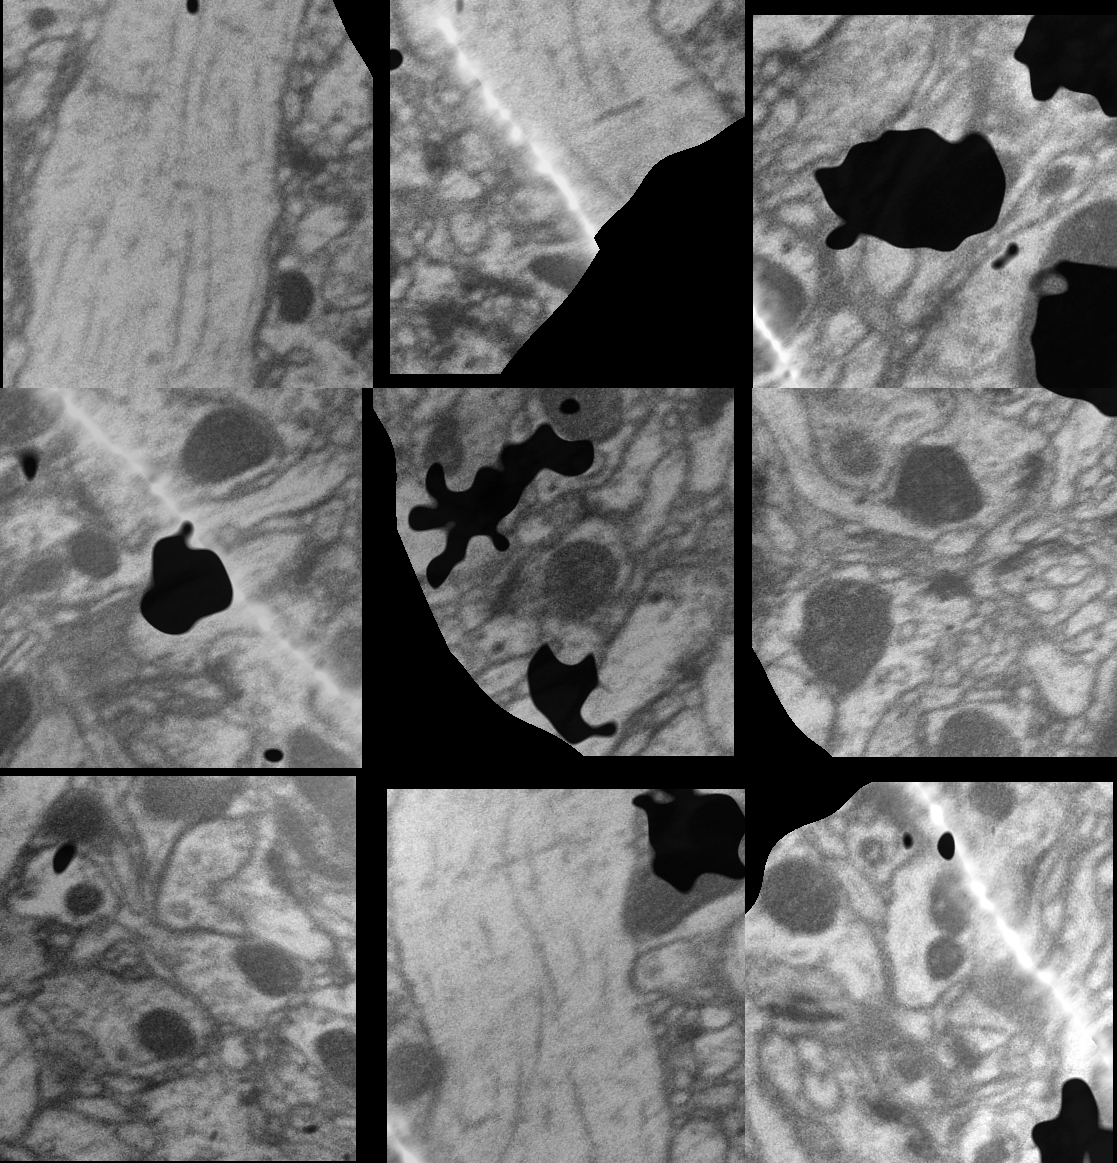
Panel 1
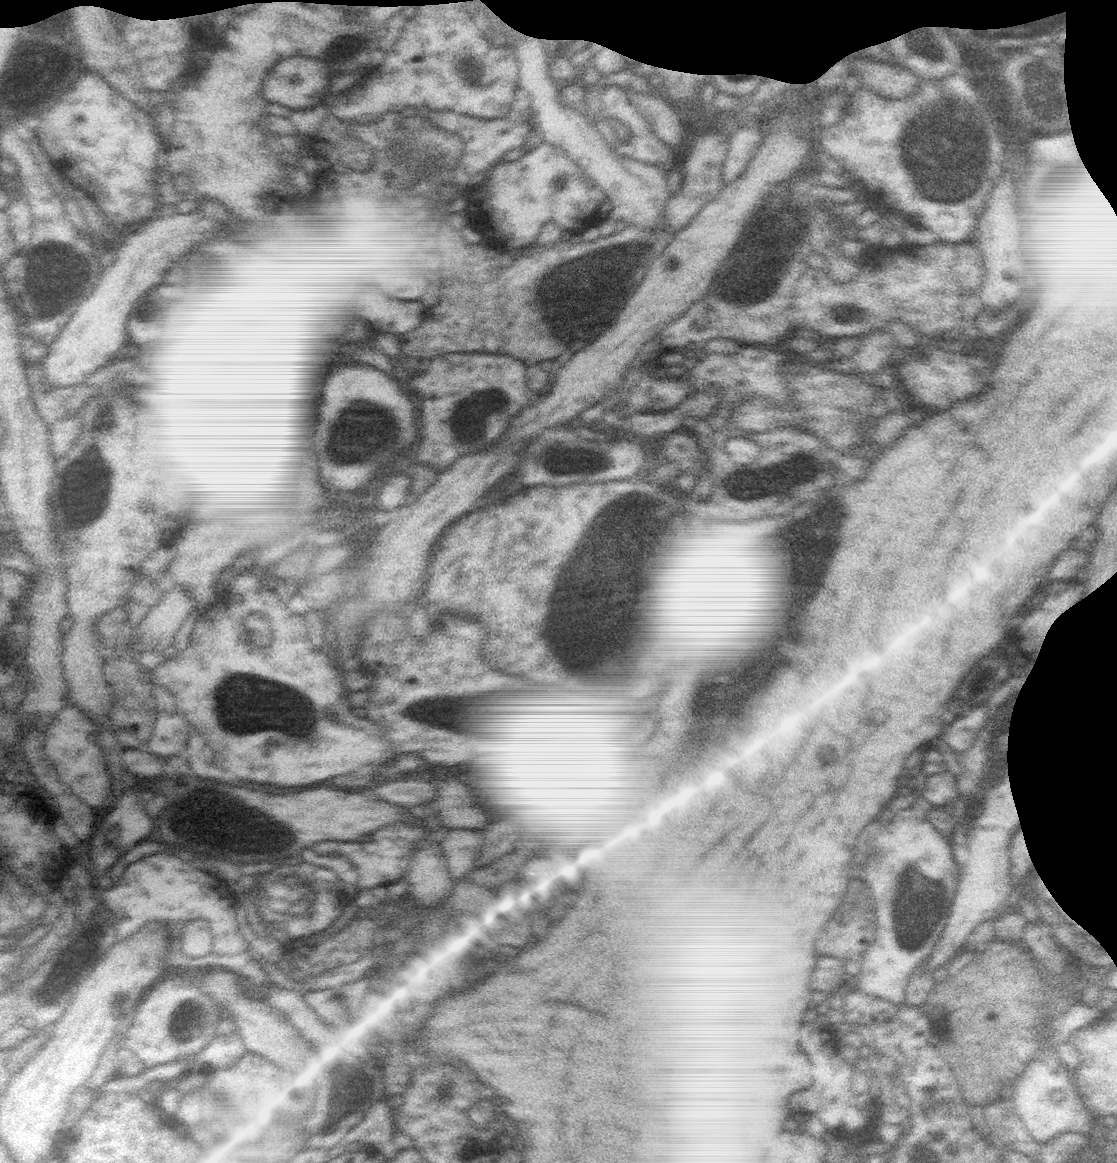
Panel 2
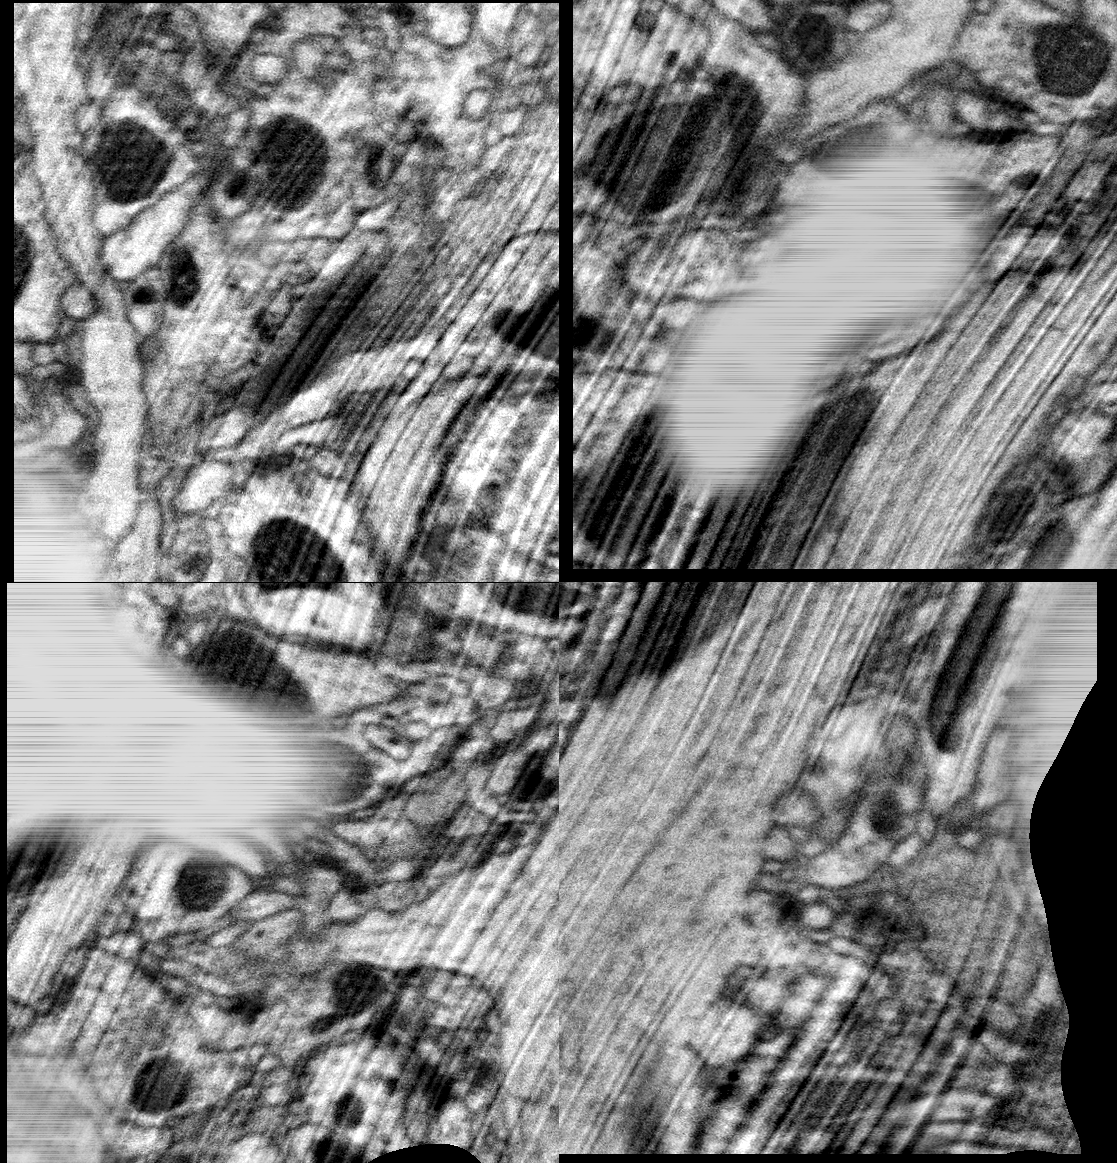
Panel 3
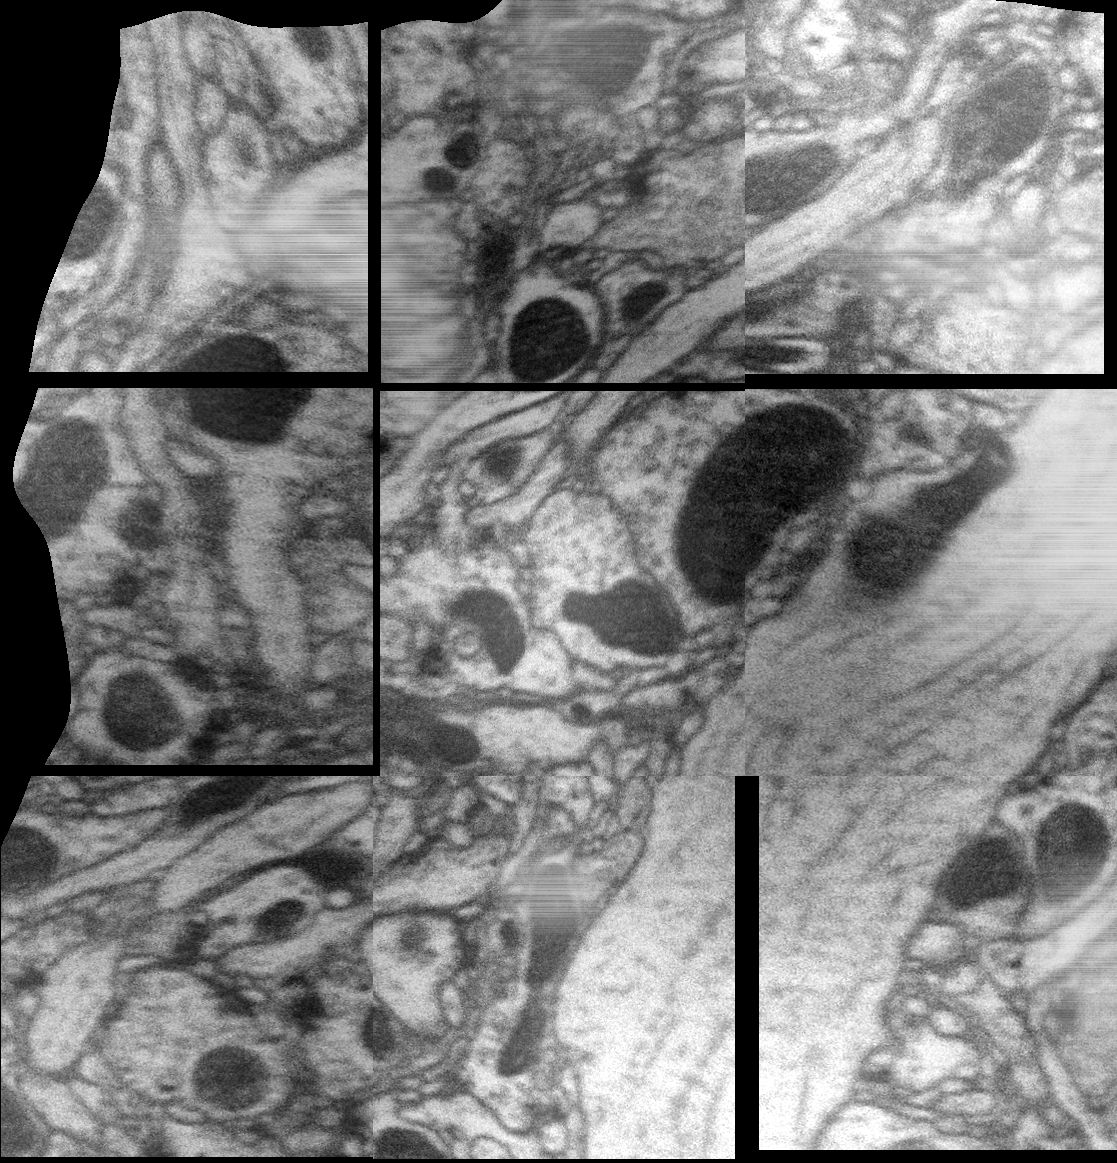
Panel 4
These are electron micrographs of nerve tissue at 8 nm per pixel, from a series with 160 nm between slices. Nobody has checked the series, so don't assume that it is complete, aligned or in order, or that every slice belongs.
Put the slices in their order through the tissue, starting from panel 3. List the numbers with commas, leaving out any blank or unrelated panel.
3, 2, 4, 1

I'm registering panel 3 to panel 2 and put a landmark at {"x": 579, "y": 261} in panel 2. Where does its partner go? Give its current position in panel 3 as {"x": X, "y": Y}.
{"x": 663, "y": 106}

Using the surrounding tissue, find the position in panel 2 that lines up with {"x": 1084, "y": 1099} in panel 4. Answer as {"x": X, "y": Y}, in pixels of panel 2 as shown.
{"x": 966, "y": 1098}

